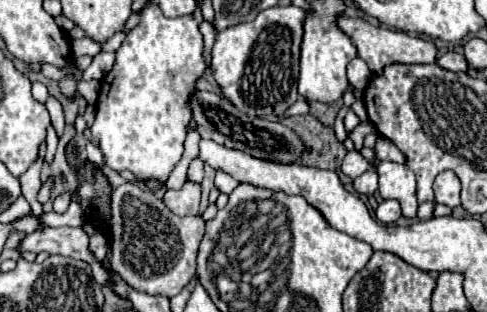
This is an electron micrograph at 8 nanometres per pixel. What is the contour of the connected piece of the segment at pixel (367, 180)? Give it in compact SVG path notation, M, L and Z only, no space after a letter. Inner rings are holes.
M375 170L364 172L361 176L353 180L353 186L359 194L367 196L373 195L378 189L378 174Z

